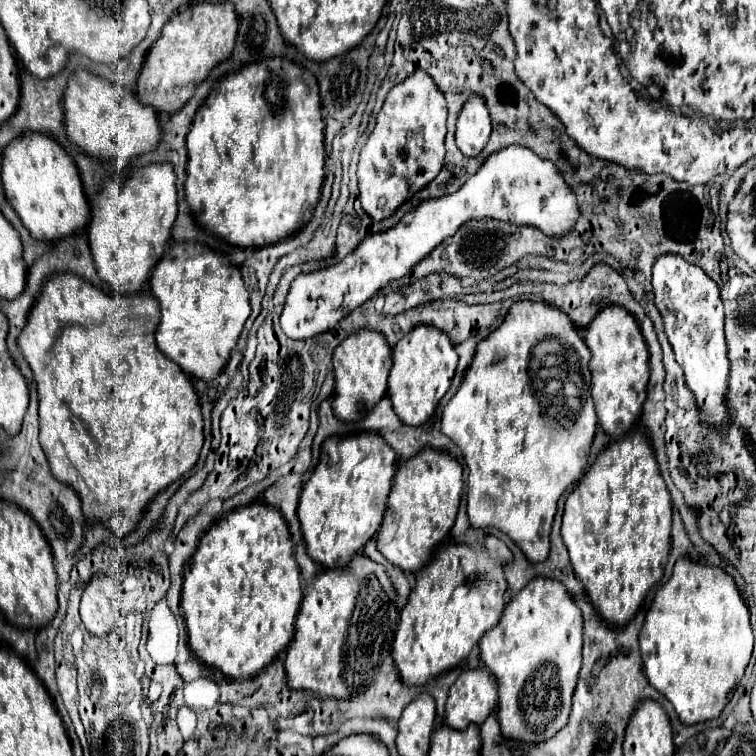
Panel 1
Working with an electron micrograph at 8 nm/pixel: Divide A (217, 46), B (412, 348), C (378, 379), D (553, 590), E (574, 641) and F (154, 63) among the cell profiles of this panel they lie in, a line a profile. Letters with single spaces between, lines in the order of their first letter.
A F
B
C
D E

